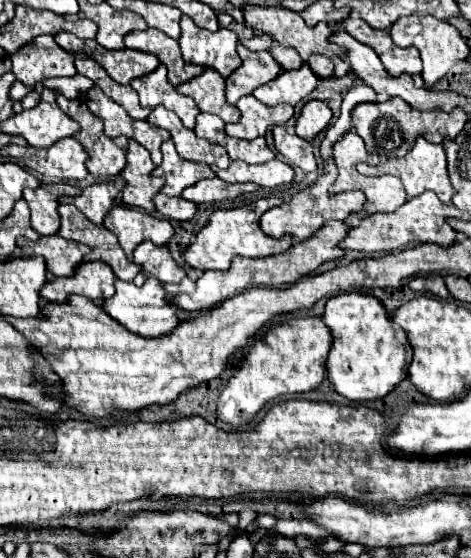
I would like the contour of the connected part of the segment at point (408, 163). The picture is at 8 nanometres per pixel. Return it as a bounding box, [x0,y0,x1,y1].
[357,137,455,203]

